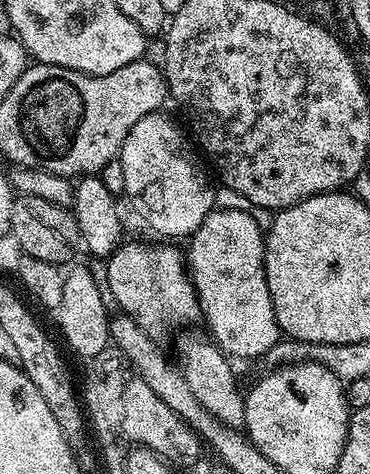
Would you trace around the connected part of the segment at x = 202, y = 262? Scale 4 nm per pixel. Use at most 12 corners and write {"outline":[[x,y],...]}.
{"outline":[[216,207],[185,259],[206,331],[236,361],[281,339],[264,229]]}

